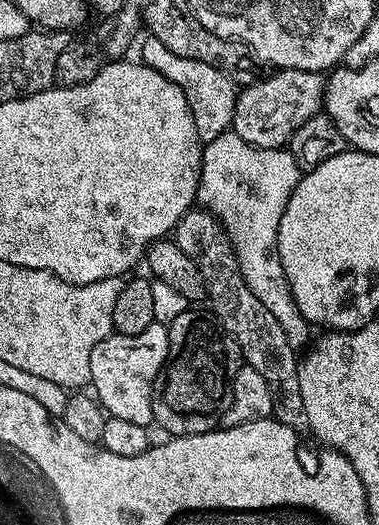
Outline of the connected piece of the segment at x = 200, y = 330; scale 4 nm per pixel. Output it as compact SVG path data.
M190 309L175 317L175 321L167 324L169 328L169 348L165 363L161 367L159 377L153 386L153 421L162 427L169 437L179 435L202 435L208 431L216 431L221 427L223 413L231 405L235 373L243 366L241 350L234 339L225 332L225 327L212 314Z

